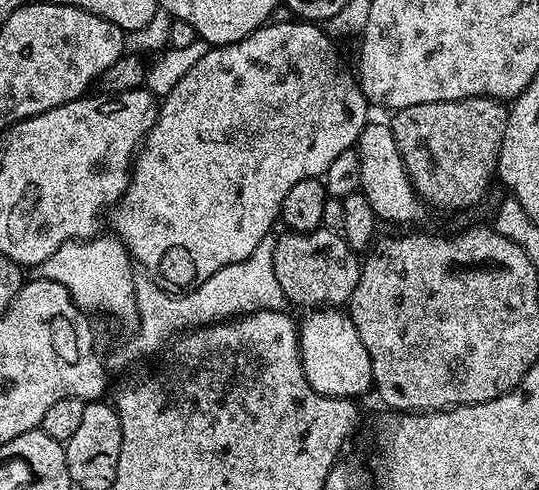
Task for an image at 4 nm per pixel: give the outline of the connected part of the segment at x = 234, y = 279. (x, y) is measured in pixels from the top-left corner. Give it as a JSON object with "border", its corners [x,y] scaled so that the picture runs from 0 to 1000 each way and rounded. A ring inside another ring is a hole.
{"border":[[[506,478],[492,480],[482,500],[475,500],[475,508],[468,508],[468,516],[453,524],[453,533],[416,541],[369,586],[356,586],[336,598],[295,582],[276,559],[250,559],[256,686],[236,708],[219,708],[206,724],[195,727],[195,755],[204,761],[219,757],[232,741],[245,739],[254,724],[271,724],[291,708],[306,710],[325,688],[354,671],[384,667],[390,659],[410,659],[443,643],[460,643],[469,635],[525,633],[534,616],[518,576],[512,573],[506,539],[506,510],[512,508],[512,496]]]}

